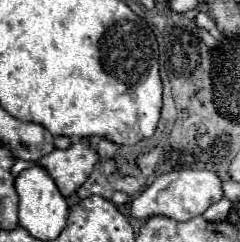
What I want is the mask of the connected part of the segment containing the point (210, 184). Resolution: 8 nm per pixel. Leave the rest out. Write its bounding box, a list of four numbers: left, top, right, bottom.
[130,169,222,221]

